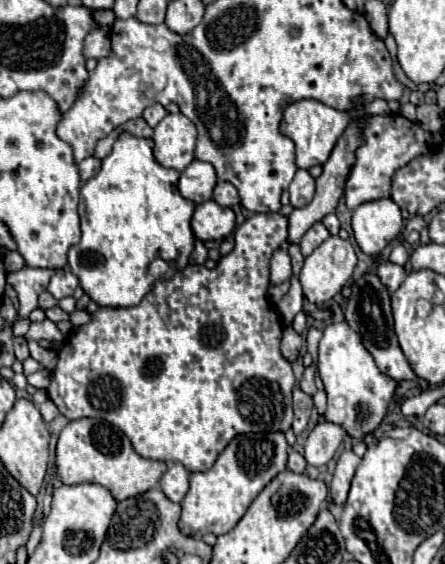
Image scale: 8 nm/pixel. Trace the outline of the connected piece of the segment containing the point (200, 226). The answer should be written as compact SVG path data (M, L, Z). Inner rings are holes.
M212 199L206 201L206 203L202 203L202 205L198 205L196 211L194 211L194 217L192 217L192 231L194 231L194 235L200 241L218 241L218 239L224 239L224 237L228 237L234 231L234 227L236 227L236 215L234 215L234 211L230 207L218 205Z

